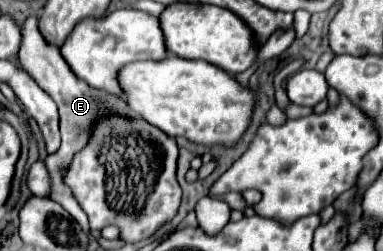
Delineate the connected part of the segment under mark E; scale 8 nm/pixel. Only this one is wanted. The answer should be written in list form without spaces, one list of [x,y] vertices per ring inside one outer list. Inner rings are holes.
[[[28,18],[26,24],[24,24],[24,30],[22,30],[22,44],[20,44],[20,52],[18,52],[18,58],[20,58],[20,66],[24,72],[28,72],[34,82],[58,104],[58,112],[60,112],[60,136],[62,136],[62,146],[56,154],[50,154],[44,164],[46,164],[46,170],[48,170],[48,176],[50,176],[50,198],[58,204],[62,204],[68,214],[72,214],[76,218],[76,222],[86,230],[86,234],[90,232],[88,228],[88,218],[84,214],[84,210],[80,208],[80,204],[74,200],[74,196],[68,196],[68,186],[62,184],[62,178],[64,178],[64,168],[70,166],[70,160],[86,148],[86,144],[90,142],[90,134],[92,134],[92,128],[94,124],[100,120],[100,118],[108,118],[108,116],[122,116],[122,118],[128,118],[128,120],[134,120],[134,112],[128,108],[126,102],[122,102],[116,94],[110,94],[106,90],[98,90],[98,88],[92,88],[88,86],[86,82],[82,82],[80,78],[74,76],[74,72],[70,70],[70,66],[66,64],[66,60],[62,58],[60,50],[56,46],[50,46],[44,36],[40,34],[38,30],[38,20],[36,18]]]

